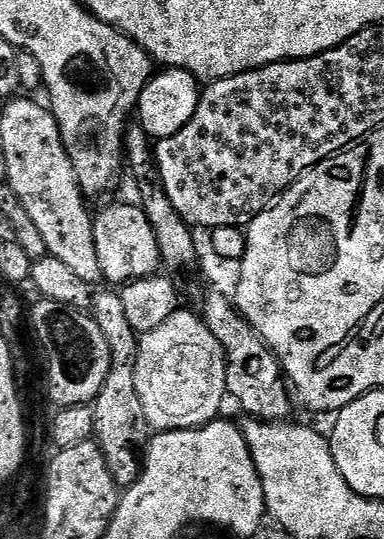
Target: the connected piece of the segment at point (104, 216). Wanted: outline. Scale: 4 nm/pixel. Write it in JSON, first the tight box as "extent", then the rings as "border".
{"extent":[94,204,161,286],"border":[[[112,204],[99,213],[95,213],[94,246],[98,246],[98,266],[102,266],[102,277],[109,280],[109,285],[123,286],[134,280],[145,280],[148,276],[157,275],[161,271],[160,255],[158,254],[158,238],[154,238],[154,229],[150,226],[150,218],[146,218],[143,207],[132,204]]]}

